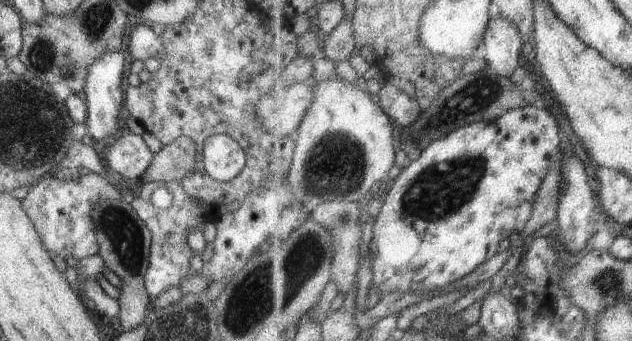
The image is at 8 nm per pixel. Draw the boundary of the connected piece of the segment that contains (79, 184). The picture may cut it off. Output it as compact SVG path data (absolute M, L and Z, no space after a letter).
M85 174L75 180L61 181L54 176L44 175L32 185L27 195L20 199L20 205L36 233L43 248L51 255L59 255L61 258L72 256L82 259L98 252L93 223L91 222L90 210L96 203L97 198L119 199L119 191L110 182L97 174Z

